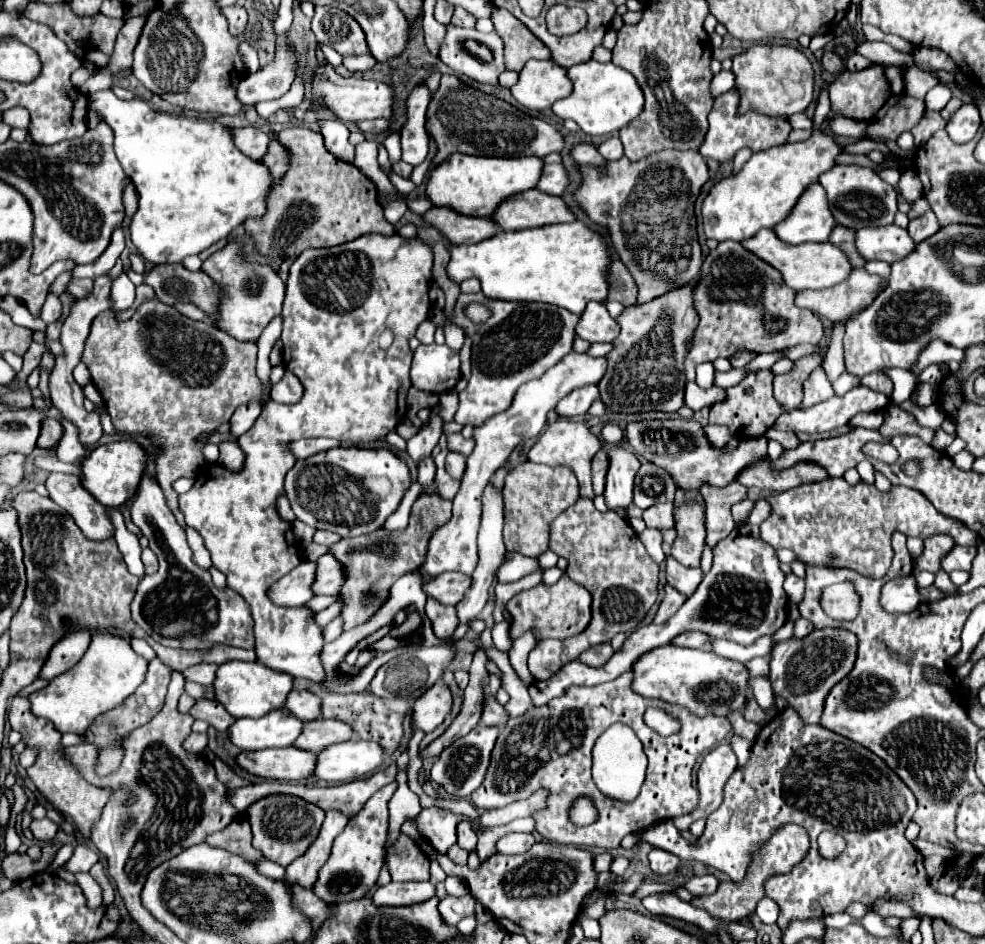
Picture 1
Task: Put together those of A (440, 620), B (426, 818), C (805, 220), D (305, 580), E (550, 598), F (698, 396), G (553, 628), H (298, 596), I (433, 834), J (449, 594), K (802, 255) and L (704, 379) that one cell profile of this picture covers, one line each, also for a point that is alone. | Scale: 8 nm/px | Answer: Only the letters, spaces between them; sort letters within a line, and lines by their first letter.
A
B I
C
D H
E G
F
J
K
L

